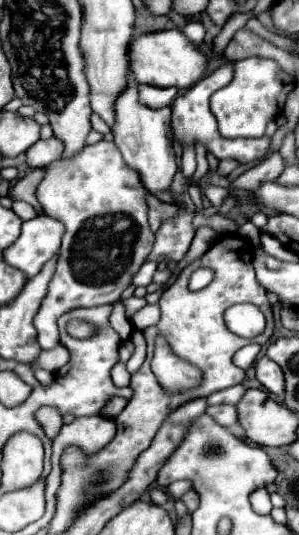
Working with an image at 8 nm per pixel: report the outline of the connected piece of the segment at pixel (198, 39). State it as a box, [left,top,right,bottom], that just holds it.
[183,22,205,46]

